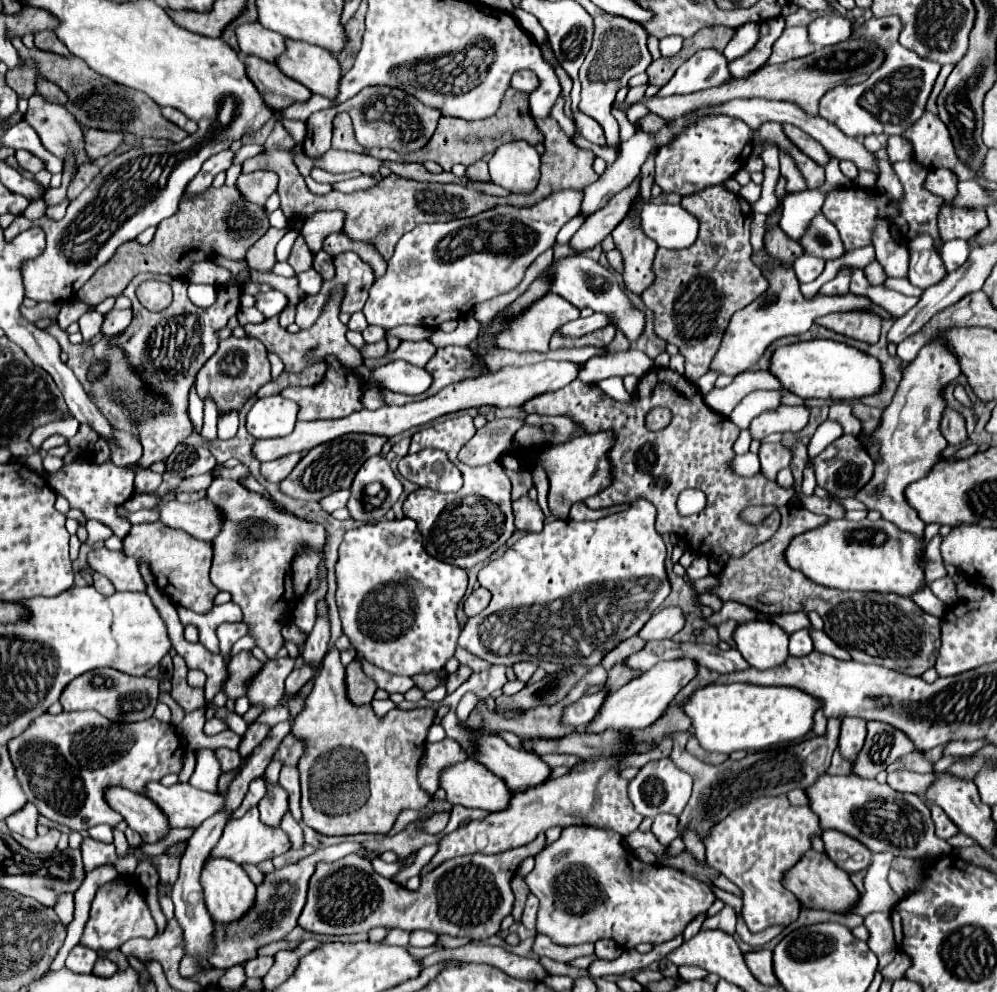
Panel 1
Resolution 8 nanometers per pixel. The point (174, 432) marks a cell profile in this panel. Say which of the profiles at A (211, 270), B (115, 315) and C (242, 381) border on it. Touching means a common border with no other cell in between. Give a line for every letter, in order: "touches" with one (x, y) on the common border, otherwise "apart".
A: touches (225, 283)
B: touches (128, 324)
C: touches (206, 361)

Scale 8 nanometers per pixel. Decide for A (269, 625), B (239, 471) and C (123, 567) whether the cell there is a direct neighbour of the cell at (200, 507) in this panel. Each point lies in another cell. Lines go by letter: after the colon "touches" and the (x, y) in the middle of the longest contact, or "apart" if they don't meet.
A: touches (220, 511)
B: apart
C: apart

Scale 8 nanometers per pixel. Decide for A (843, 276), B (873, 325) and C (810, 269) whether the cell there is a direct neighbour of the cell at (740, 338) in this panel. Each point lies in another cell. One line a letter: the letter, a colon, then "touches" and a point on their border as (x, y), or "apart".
A: touches (834, 294)
B: touches (850, 311)
C: touches (795, 273)

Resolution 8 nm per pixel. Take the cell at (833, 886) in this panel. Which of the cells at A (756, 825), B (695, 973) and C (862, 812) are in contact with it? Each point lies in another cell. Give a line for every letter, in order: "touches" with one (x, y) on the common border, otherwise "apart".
A: touches (788, 870)
B: apart
C: apart

